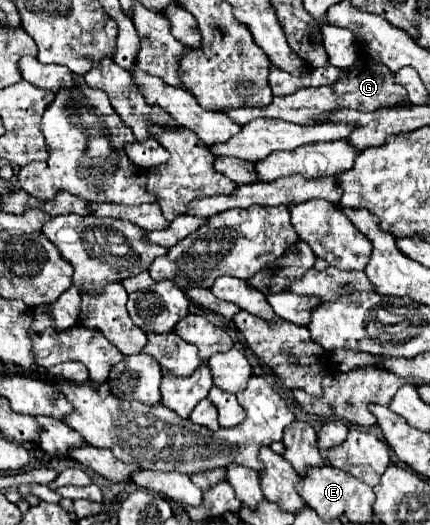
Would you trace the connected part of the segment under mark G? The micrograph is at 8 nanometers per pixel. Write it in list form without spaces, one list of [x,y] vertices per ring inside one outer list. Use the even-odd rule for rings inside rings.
[[[362,57],[344,71],[344,77],[326,87],[308,87],[308,89],[298,89],[290,97],[274,97],[270,105],[266,107],[238,107],[238,109],[226,109],[224,113],[236,121],[238,125],[244,125],[256,117],[270,117],[270,119],[284,119],[290,123],[300,123],[300,125],[310,125],[316,123],[316,115],[322,111],[334,111],[334,109],[358,109],[358,111],[376,111],[382,107],[392,107],[398,101],[406,99],[406,89],[394,81],[394,75],[390,69],[384,65],[372,63],[368,57]]]

